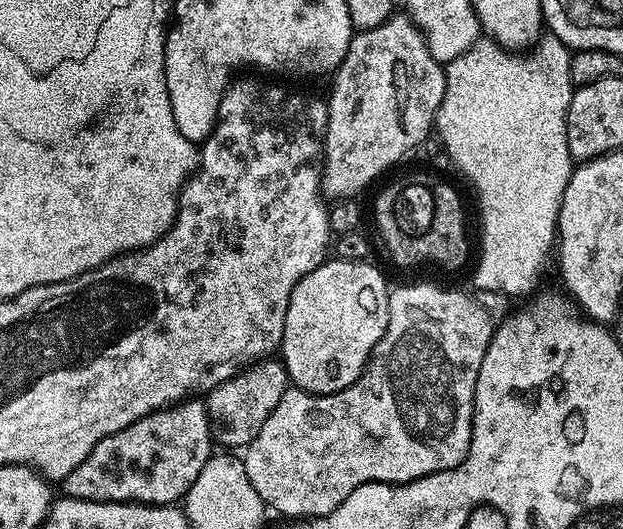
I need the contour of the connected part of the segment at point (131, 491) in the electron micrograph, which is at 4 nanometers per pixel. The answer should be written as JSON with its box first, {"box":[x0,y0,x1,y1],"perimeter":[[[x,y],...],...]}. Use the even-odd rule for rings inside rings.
{"box":[61,399,213,506],"perimeter":[[[184,399],[167,406],[166,409],[156,409],[154,413],[137,419],[137,423],[101,439],[101,443],[97,443],[97,447],[93,447],[93,451],[89,451],[89,455],[85,455],[85,459],[81,459],[81,463],[77,463],[77,467],[73,467],[73,471],[69,471],[69,475],[61,482],[62,492],[68,497],[76,497],[86,501],[133,501],[136,505],[169,506],[182,502],[183,498],[187,496],[189,487],[193,487],[193,479],[197,479],[197,475],[201,475],[201,467],[205,467],[205,463],[211,458],[213,452],[213,434],[211,432],[211,420],[207,414],[207,406],[202,400],[195,400],[199,399]]]}

